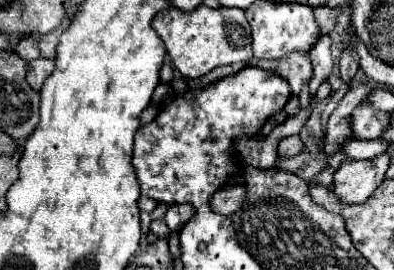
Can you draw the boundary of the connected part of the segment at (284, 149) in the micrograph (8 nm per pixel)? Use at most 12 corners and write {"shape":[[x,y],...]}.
{"shape":[[299,135],[278,143],[278,156],[289,158],[303,148]]}

